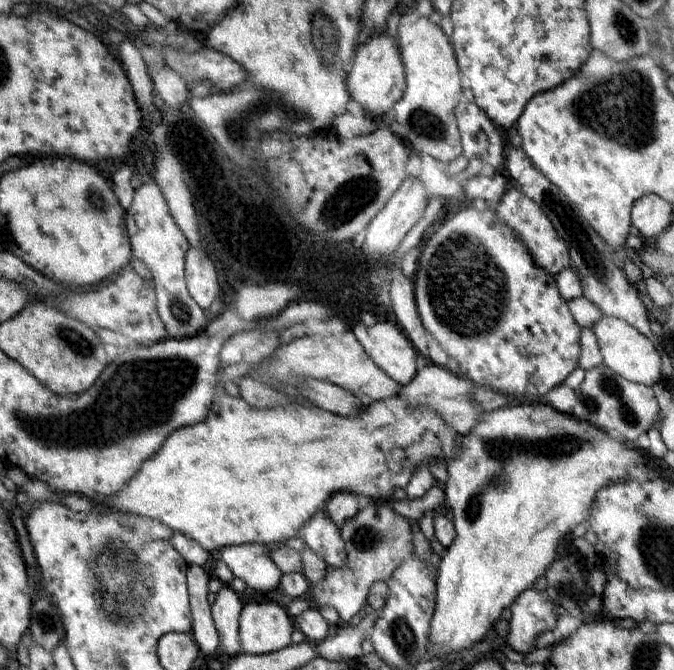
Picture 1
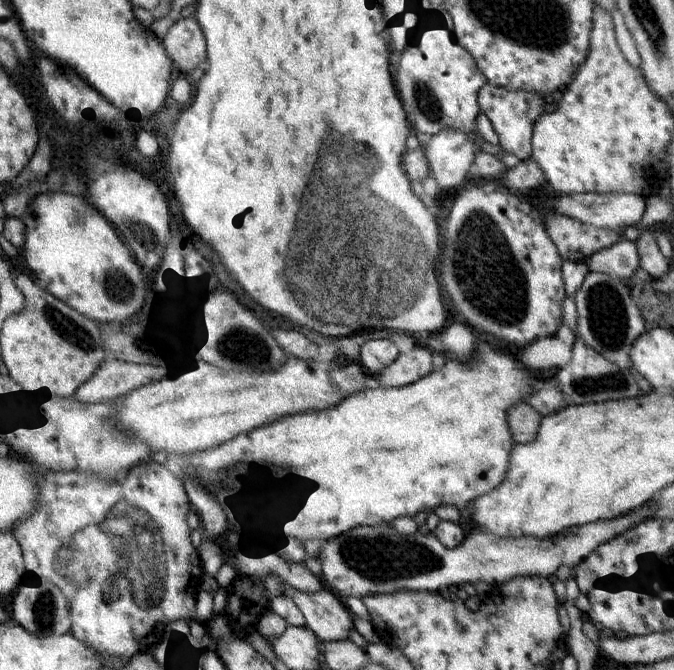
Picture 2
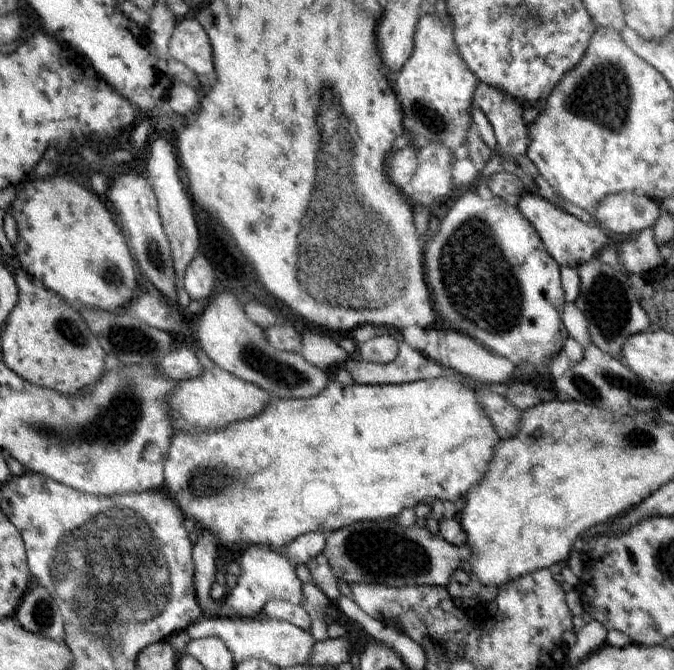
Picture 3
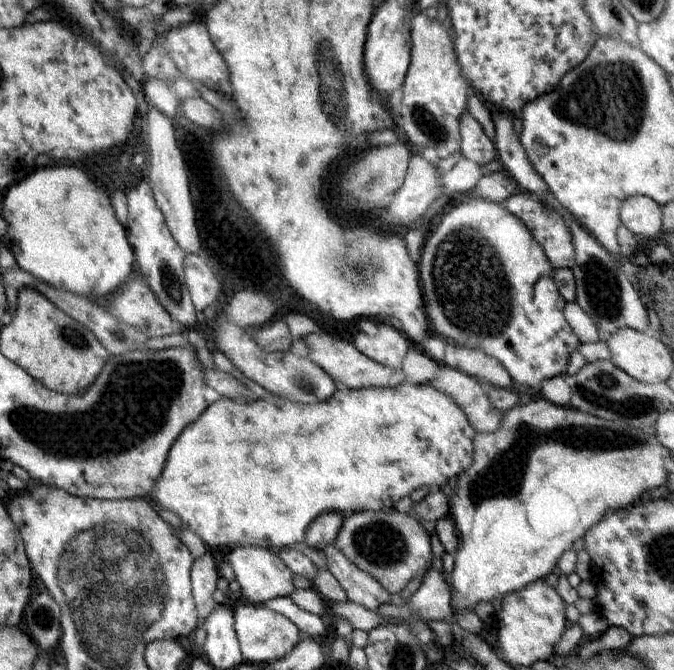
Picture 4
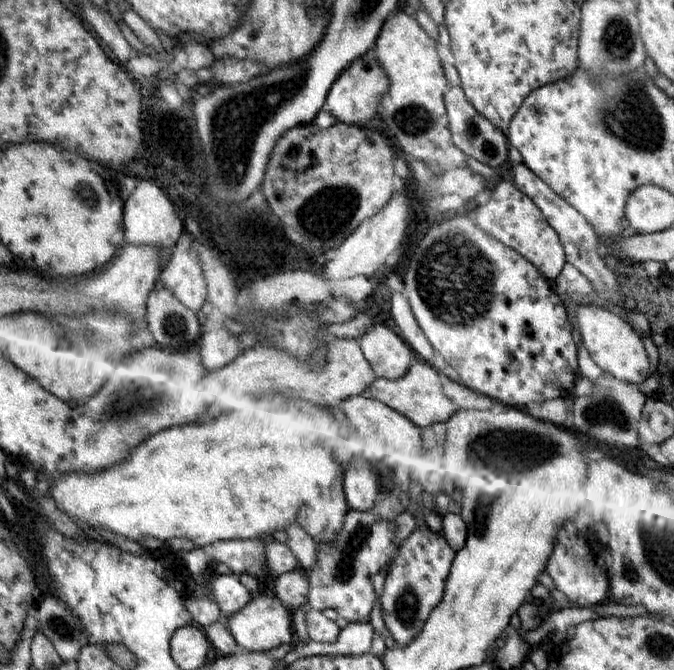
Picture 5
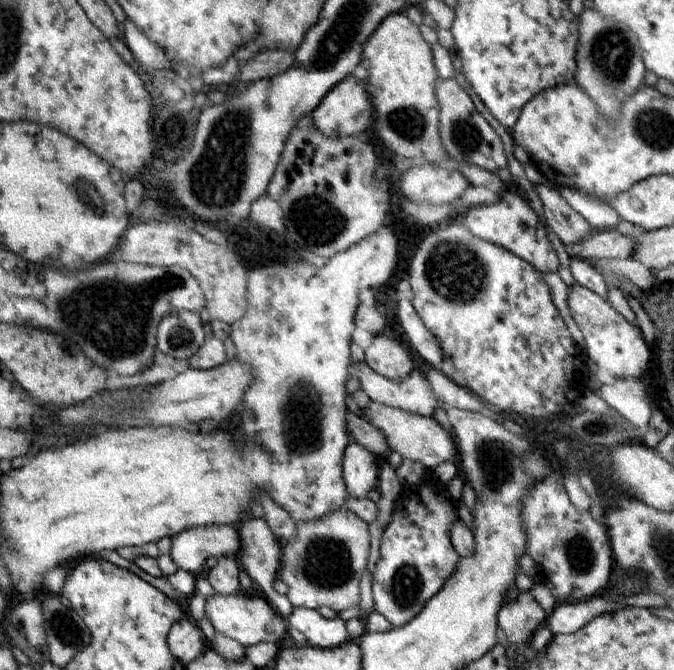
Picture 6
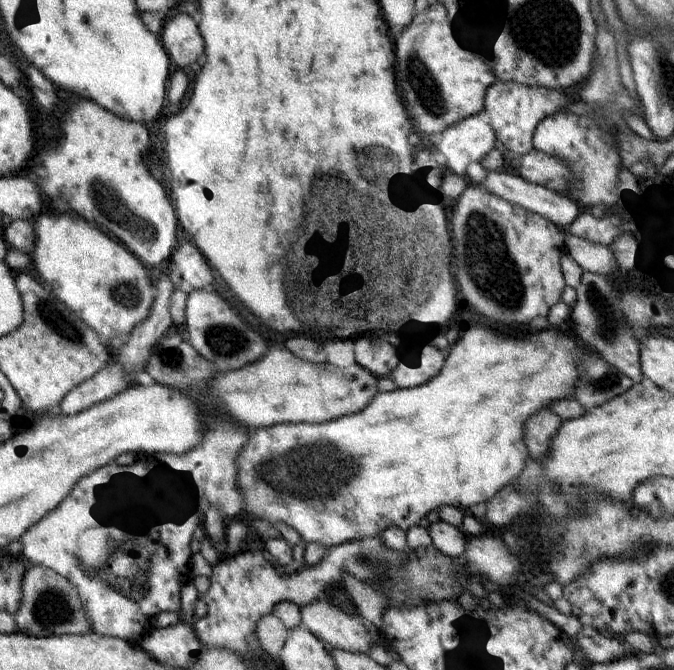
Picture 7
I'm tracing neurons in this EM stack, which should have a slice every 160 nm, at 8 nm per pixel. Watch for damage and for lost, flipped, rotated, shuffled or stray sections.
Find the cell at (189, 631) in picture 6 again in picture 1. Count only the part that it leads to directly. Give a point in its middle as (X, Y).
(177, 652)

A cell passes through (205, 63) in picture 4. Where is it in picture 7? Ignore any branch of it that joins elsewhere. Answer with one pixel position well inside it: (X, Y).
(180, 36)

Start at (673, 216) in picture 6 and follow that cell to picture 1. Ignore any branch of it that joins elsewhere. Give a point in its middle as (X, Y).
(651, 215)

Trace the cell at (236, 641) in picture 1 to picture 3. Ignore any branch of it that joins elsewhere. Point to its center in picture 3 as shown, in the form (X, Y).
(213, 653)

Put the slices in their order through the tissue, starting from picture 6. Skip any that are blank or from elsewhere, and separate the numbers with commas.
6, 5, 1, 4, 3, 2, 7

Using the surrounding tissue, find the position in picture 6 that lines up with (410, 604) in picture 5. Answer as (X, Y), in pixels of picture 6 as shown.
(405, 603)

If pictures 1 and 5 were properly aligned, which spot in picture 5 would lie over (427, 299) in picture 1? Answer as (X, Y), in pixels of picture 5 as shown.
(422, 298)

